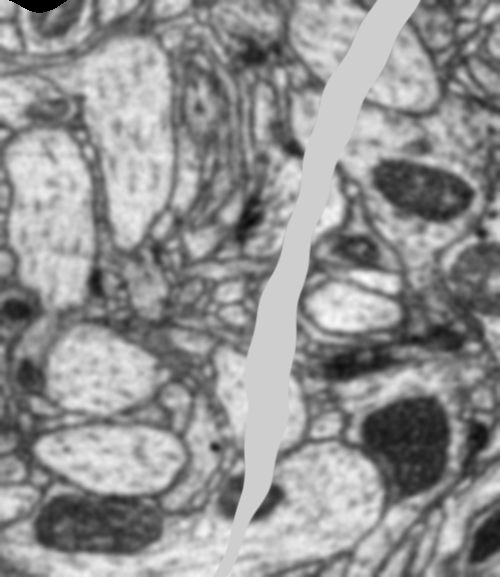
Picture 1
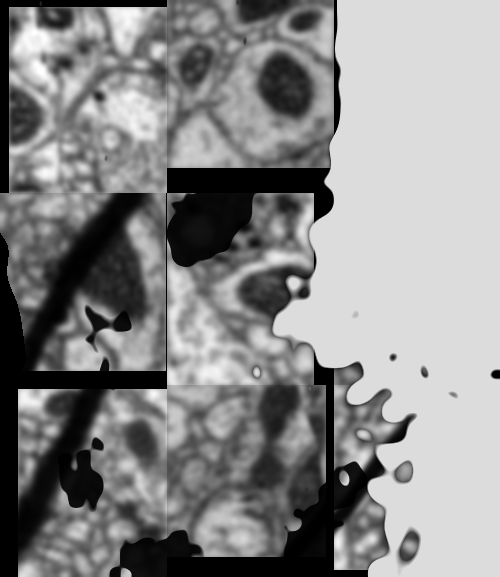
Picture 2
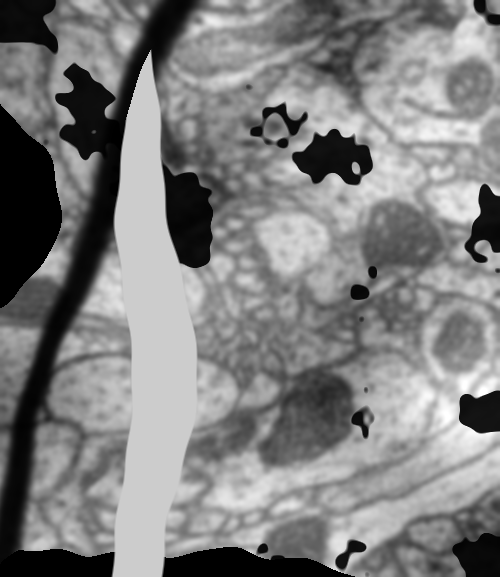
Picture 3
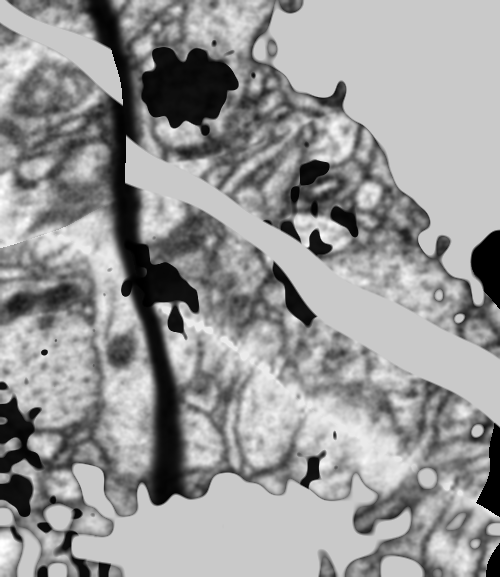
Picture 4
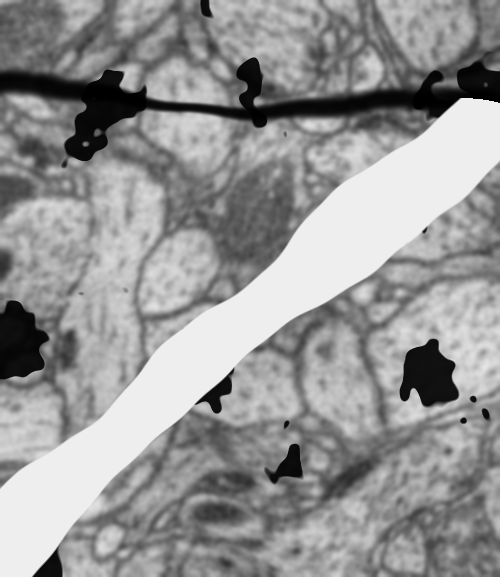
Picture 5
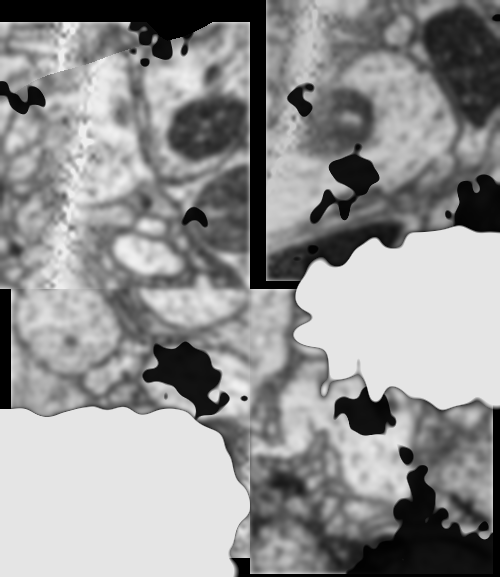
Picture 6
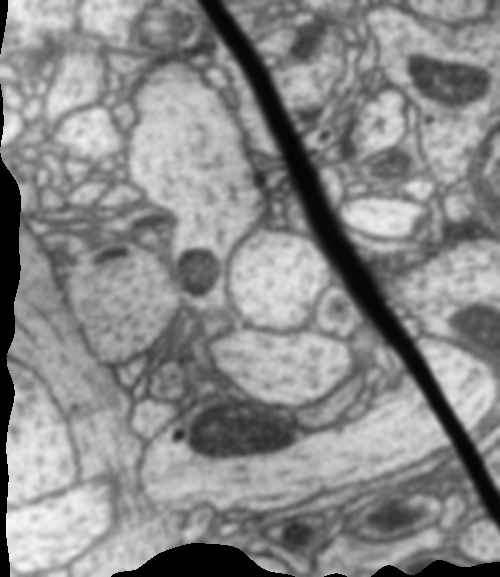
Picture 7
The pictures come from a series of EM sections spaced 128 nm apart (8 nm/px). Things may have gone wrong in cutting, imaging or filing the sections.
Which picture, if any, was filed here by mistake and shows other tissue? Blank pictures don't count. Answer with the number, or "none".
2

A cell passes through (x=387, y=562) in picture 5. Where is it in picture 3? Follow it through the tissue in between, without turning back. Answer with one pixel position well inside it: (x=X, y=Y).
(x=442, y=535)

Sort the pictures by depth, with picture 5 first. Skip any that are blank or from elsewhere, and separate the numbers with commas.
5, 4, 7, 1, 6, 3

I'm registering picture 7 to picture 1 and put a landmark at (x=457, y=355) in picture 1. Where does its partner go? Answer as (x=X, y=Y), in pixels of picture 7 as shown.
(x=493, y=257)

